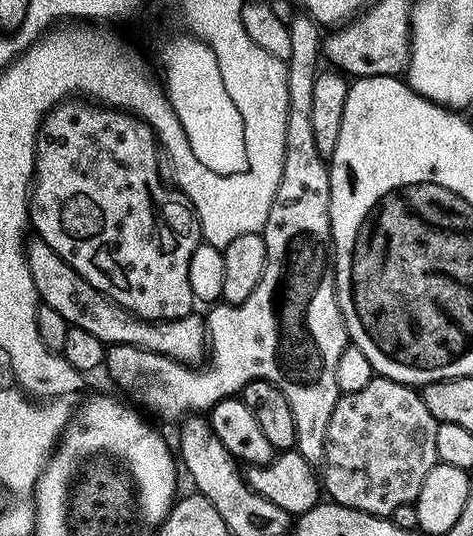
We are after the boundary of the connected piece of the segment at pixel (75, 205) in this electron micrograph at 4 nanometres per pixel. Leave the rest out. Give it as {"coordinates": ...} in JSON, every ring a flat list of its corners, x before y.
{"coordinates":[[71,103,71,107,59,107,59,111,55,111,55,115,51,115,51,119,41,125,39,134,35,136,35,173,33,182,30,186,30,226,34,229,34,234,45,241,45,245,49,245,49,249,53,249,53,253,57,253,57,257,61,257,68,263,70,267,77,273,81,273,81,277,85,277,85,281,89,281,89,285,93,285,93,289,97,289,105,297,117,304,118,307,123,307,132,315,137,315,141,319,150,319,158,321,160,319,180,319,186,315,192,314,193,308,196,306,197,300,193,289,189,289,189,257,193,257,193,249,197,249,197,245,201,242,199,233,199,221,195,218,194,210,182,198,174,199,167,192,167,187,163,184,163,179,159,176,159,155,161,159,161,148,156,140,156,137,129,137,129,117,130,115,111,115,111,111,95,111,95,107,79,107,79,103]]}

